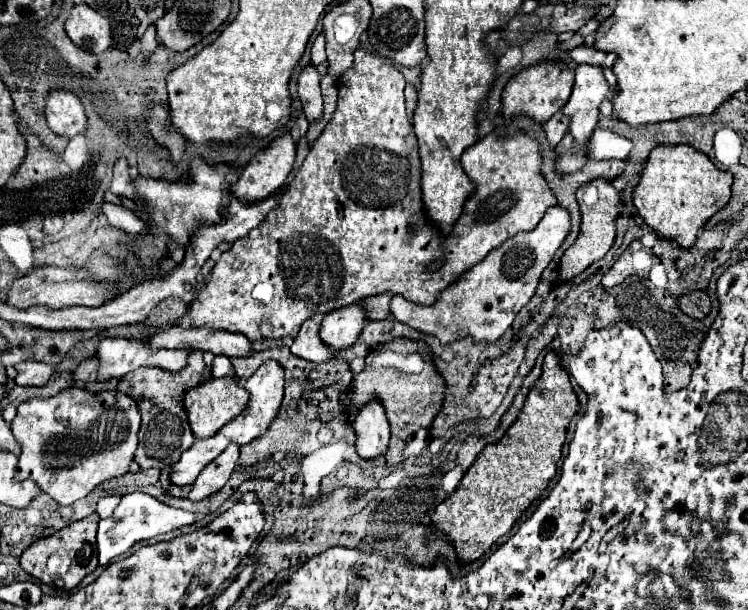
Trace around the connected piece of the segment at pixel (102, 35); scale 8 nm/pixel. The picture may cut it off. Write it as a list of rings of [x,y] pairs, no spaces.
[[[76,4],[66,20],[66,34],[68,38],[84,52],[102,54],[110,48],[112,32],[110,22],[90,6]]]

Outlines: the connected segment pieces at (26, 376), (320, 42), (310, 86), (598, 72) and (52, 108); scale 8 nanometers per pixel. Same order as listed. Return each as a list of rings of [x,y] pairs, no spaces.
[[[24,360],[16,364],[16,372],[18,376],[14,382],[18,386],[44,386],[52,376],[52,366],[42,364],[38,360]]]
[[[320,34],[314,44],[312,44],[312,62],[318,66],[326,60],[326,52],[324,52],[324,34]]]
[[[308,64],[298,76],[298,96],[306,112],[308,122],[314,122],[322,116],[322,94],[320,94],[320,74],[314,64]]]
[[[576,66],[576,80],[572,96],[562,108],[562,114],[570,118],[568,134],[574,138],[574,146],[584,146],[598,122],[598,106],[608,96],[608,84],[602,76],[602,68],[596,66]]]
[[[54,90],[46,102],[48,128],[60,138],[74,138],[86,132],[86,114],[80,100],[68,90]]]

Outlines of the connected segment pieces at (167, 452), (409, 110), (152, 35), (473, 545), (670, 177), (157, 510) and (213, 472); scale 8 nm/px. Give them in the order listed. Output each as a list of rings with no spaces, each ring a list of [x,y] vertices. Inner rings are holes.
[[[200,350],[190,352],[188,364],[180,372],[168,372],[162,368],[138,368],[136,372],[120,378],[118,392],[134,398],[142,412],[142,426],[138,432],[140,444],[134,460],[140,468],[158,468],[164,470],[180,460],[180,456],[194,444],[194,434],[190,430],[188,414],[184,408],[186,392],[204,380],[204,358]]]
[[[406,86],[406,114],[408,114],[408,120],[412,122],[412,116],[414,116],[414,110],[416,110],[416,100],[418,100],[418,90],[414,86]]]
[[[150,25],[143,37],[140,39],[141,43],[141,53],[147,58],[158,46],[158,41],[156,38],[156,28],[155,25]]]
[[[550,350],[544,358],[542,376],[530,388],[514,424],[506,430],[500,442],[486,444],[460,480],[458,488],[448,496],[448,500],[436,506],[432,524],[450,536],[462,562],[472,562],[486,554],[490,546],[500,536],[508,534],[528,506],[548,488],[562,458],[566,428],[578,408],[580,400],[572,388],[568,370],[562,366],[562,356],[560,352]]]
[[[658,144],[650,150],[648,160],[642,164],[638,184],[632,192],[632,202],[644,222],[666,240],[678,240],[682,248],[696,242],[698,230],[708,218],[726,206],[730,198],[732,172],[718,170],[710,158],[686,144]]]
[[[144,492],[126,494],[122,498],[122,502],[116,506],[114,514],[106,520],[100,520],[100,524],[98,524],[98,558],[100,558],[100,566],[110,564],[112,558],[122,556],[130,546],[134,546],[140,540],[148,540],[152,536],[170,532],[174,528],[194,524],[196,520],[198,520],[196,514],[180,510],[180,508],[172,508],[172,506],[168,506],[168,504],[156,500],[154,496],[148,496]]]
[[[230,444],[224,454],[220,454],[212,464],[208,464],[200,476],[196,478],[196,482],[192,484],[192,492],[190,492],[190,500],[202,500],[206,496],[212,496],[214,492],[218,492],[230,478],[230,474],[234,472],[236,464],[238,464],[238,454],[240,454],[240,446],[238,444]]]

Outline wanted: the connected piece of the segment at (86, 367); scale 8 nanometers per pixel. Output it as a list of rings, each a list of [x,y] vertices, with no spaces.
[[[90,356],[86,360],[82,360],[78,364],[78,368],[74,370],[74,378],[76,378],[76,386],[84,386],[84,382],[96,380],[98,378],[98,364],[100,360],[96,356]]]

